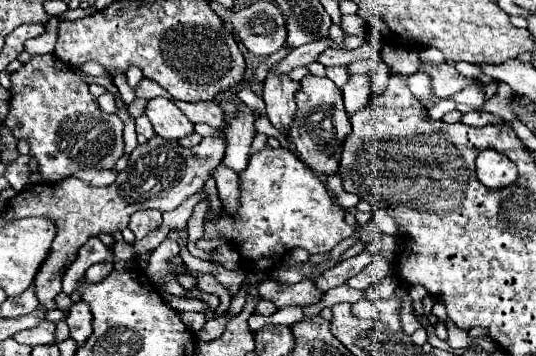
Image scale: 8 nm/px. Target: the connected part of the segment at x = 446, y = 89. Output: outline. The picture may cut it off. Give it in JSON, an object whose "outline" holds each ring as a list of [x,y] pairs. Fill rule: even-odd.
{"outline":[[[422,63],[422,69],[420,71],[426,71],[432,79],[434,79],[434,85],[432,85],[432,91],[436,97],[450,97],[466,87],[476,87],[480,91],[486,89],[488,83],[482,83],[474,77],[464,77],[456,71],[456,67],[448,65],[448,63],[442,63],[442,65],[428,65],[428,63]]]}

